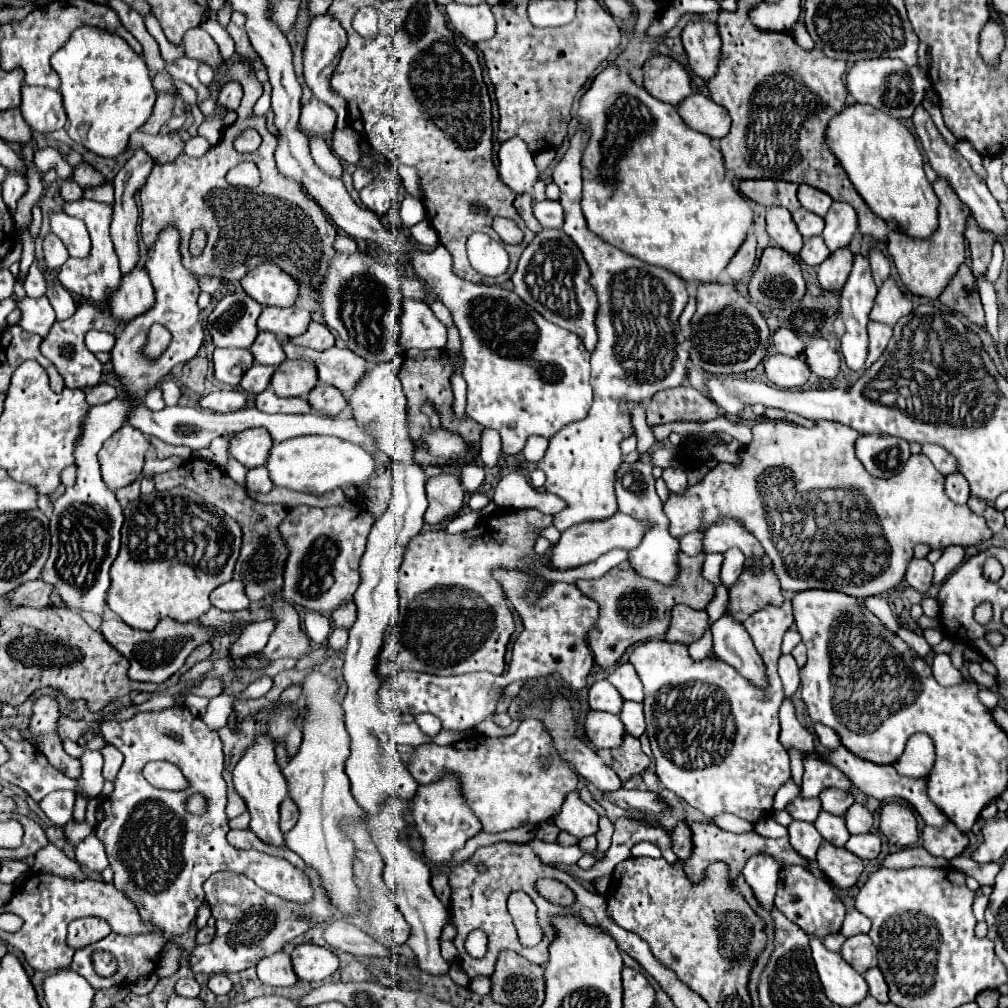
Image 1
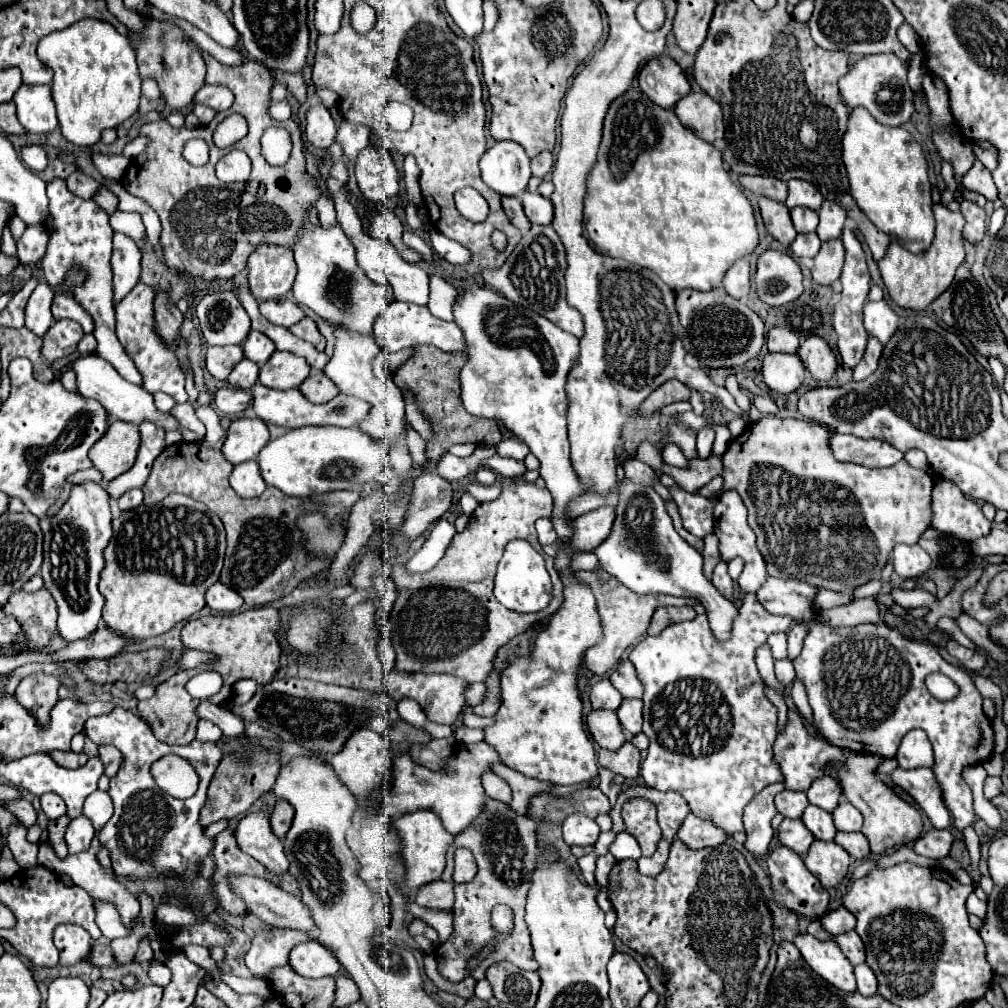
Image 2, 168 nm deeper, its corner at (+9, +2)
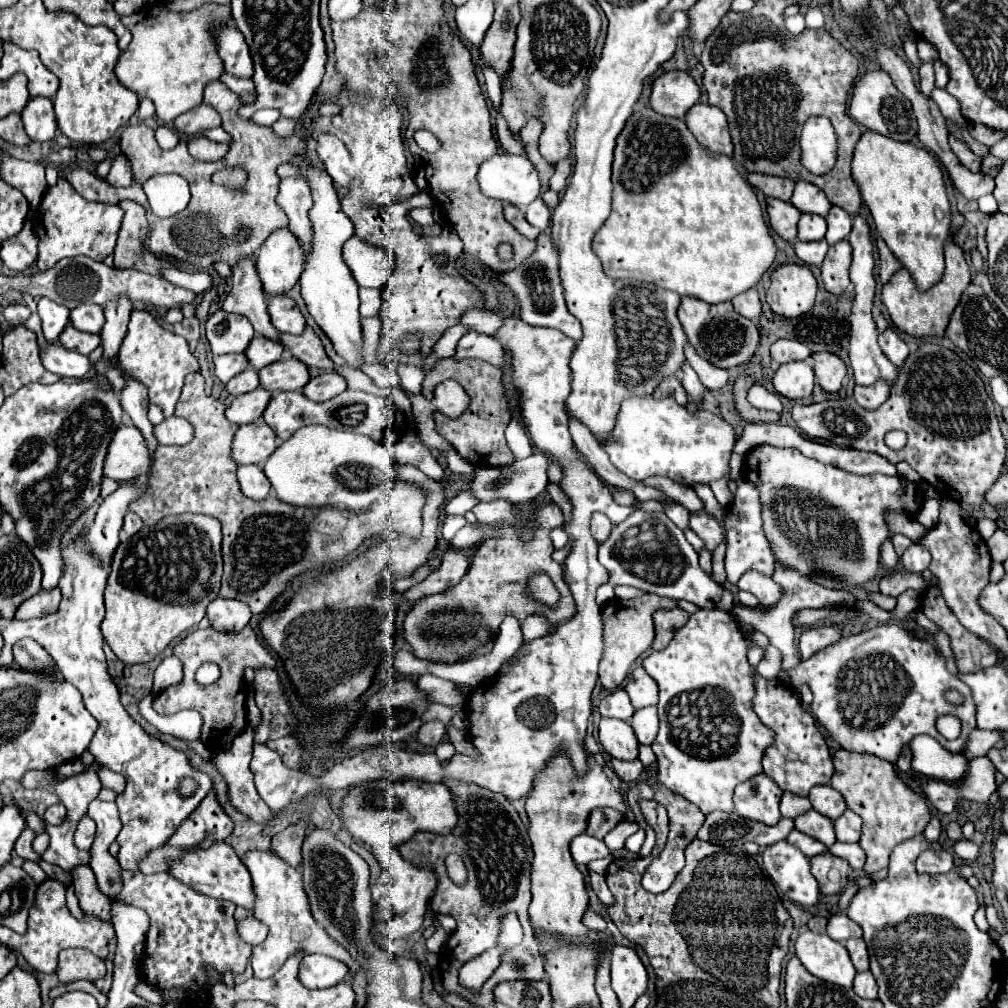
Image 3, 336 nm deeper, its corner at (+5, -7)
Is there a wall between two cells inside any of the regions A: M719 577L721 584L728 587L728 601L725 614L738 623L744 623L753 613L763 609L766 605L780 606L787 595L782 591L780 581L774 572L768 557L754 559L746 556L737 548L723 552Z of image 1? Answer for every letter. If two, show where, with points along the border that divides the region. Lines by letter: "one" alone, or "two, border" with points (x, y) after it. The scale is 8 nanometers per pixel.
A: two, border (746, 558), (739, 575), (728, 587)

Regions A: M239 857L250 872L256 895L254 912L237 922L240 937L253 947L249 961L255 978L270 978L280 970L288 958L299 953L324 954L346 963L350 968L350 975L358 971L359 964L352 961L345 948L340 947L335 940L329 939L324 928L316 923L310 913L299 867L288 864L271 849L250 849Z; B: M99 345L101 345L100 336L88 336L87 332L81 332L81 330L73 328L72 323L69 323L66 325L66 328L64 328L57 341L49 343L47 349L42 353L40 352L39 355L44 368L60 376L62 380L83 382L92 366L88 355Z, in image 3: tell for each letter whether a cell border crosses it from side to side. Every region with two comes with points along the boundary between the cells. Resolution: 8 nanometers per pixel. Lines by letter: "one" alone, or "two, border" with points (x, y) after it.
A: two, border (251, 914), (267, 928), (266, 936), (253, 947)
B: two, border (56, 342), (68, 350), (87, 355)

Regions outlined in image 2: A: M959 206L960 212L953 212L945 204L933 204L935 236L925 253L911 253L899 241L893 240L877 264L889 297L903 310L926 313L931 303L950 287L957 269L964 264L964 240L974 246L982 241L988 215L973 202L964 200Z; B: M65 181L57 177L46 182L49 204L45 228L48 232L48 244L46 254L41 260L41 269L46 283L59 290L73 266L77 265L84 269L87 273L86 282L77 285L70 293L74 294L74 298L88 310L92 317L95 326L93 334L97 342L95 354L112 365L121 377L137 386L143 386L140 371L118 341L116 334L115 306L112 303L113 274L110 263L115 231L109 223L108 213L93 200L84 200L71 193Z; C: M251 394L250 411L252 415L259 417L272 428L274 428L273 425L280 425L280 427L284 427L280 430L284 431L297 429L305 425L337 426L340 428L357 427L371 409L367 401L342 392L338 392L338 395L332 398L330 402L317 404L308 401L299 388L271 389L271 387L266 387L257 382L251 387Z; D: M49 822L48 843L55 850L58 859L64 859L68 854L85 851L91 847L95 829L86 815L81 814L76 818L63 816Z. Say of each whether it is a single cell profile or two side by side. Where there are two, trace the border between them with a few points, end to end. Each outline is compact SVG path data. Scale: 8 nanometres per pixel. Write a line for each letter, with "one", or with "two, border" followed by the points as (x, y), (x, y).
A: two, border (960, 211), (965, 220), (962, 230), (964, 239)
B: one
C: one
D: two, border (71, 818), (64, 829), (64, 841), (69, 853)

